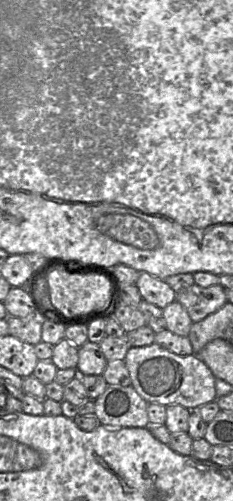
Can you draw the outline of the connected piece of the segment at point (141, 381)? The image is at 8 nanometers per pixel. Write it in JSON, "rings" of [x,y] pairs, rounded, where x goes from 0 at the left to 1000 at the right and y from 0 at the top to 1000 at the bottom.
{"rings":[[[670,685],[558,693],[532,717],[562,754],[562,770],[631,802],[700,810],[777,808],[845,818],[927,800],[927,754],[850,709],[773,711]]]}

